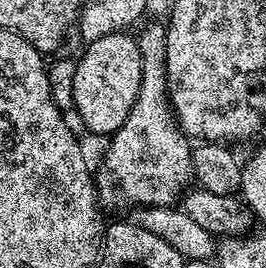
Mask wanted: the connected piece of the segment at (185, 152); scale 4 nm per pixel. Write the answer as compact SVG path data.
M150 22L142 31L137 31L140 48L140 92L136 92L136 104L132 104L132 112L128 112L128 120L114 134L109 135L106 155L102 158L102 171L96 174L96 189L101 201L115 202L122 206L127 202L130 208L144 206L174 206L181 199L184 191L192 182L191 139L178 127L174 119L174 111L170 109L170 97L166 91L166 22Z

